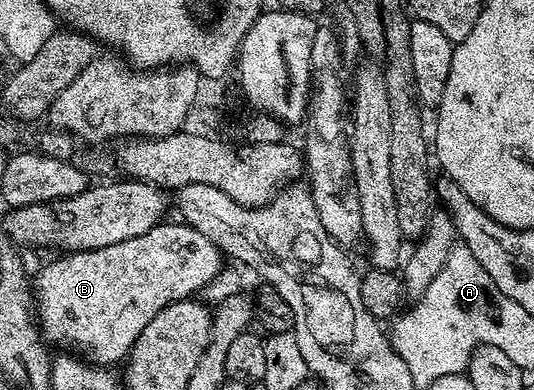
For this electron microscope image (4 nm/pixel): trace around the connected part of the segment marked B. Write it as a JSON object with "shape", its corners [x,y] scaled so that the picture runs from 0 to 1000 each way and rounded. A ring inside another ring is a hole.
{"shape":[[[345,572],[316,574],[292,577],[283,592],[275,592],[275,603],[253,603],[253,613],[230,613],[230,623],[208,623],[208,633],[185,633],[146,649],[124,646],[120,654],[107,654],[101,669],[88,672],[71,695],[69,710],[66,700],[66,810],[82,872],[94,887],[114,885],[107,890],[122,900],[142,900],[157,923],[172,933],[208,941],[215,936],[215,926],[227,931],[236,923],[255,869],[260,867],[260,859],[268,859],[268,838],[275,838],[275,828],[283,828],[283,818],[290,818],[290,808],[298,808],[298,797],[305,797],[305,787],[330,772],[356,769],[363,756],[375,754],[386,731],[393,731],[418,687],[414,641],[403,633],[403,623],[395,623],[395,613],[386,613],[376,595],[365,592],[365,582]]]}

